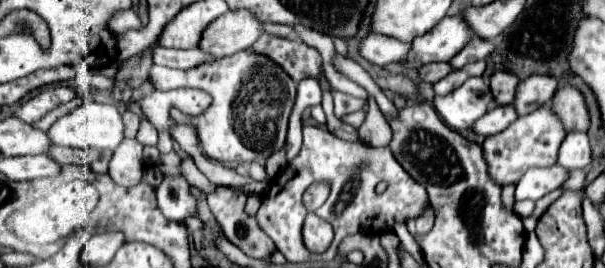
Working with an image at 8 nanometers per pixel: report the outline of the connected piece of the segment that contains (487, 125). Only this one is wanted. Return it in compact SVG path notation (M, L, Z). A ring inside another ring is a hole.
M511 104L509 106L495 106L495 108L489 108L487 114L483 114L479 120L475 120L471 130L475 134L487 138L497 132L503 132L515 118L517 118L517 114Z

